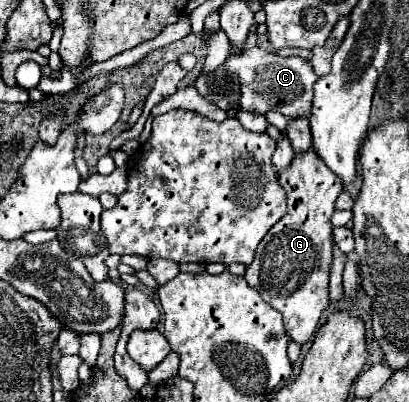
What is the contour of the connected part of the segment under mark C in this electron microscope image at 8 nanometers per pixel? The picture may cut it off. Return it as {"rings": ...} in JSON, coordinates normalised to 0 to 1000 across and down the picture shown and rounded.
{"rings":[[[643,117],[594,122],[589,132],[565,132],[550,152],[550,177],[575,187],[589,206],[584,261],[604,276],[653,281],[682,276],[697,291],[756,291],[765,251],[765,211],[775,201],[760,152],[741,142],[682,142]]]}

